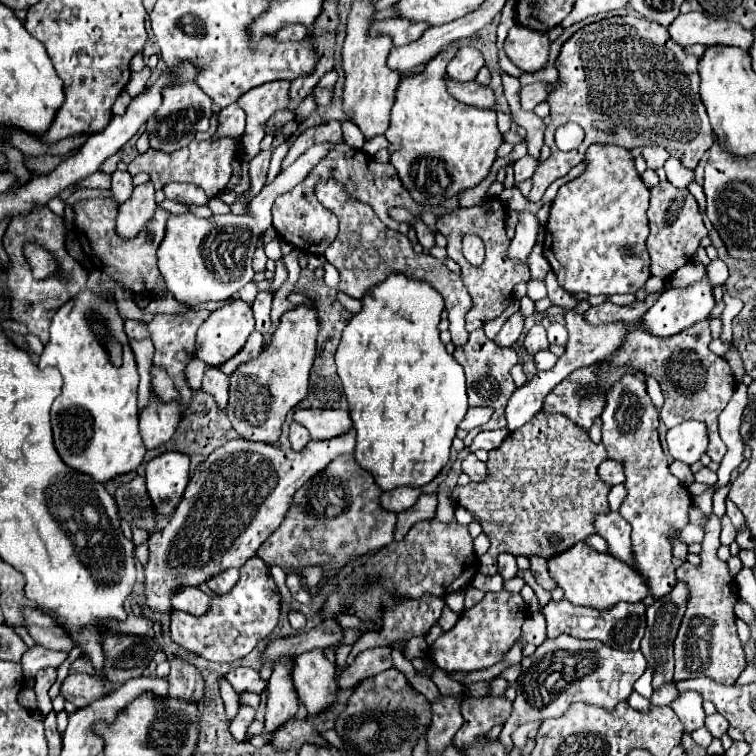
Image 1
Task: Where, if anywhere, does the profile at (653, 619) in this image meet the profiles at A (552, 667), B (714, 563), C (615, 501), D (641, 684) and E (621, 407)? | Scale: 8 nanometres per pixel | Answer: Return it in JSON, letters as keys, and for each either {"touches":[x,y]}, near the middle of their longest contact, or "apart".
{"A":{"touches":[644,658]},"B":{"touches":[679,626]},"C":"apart","D":{"touches":[652,677]},"E":{"touches":[667,593]}}

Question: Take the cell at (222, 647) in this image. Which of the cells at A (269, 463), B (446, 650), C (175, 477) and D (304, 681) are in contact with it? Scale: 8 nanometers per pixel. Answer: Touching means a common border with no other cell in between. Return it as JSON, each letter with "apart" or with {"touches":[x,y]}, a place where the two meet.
{"A":{"touches":[246,561]},"B":"apart","C":"apart","D":"apart"}

